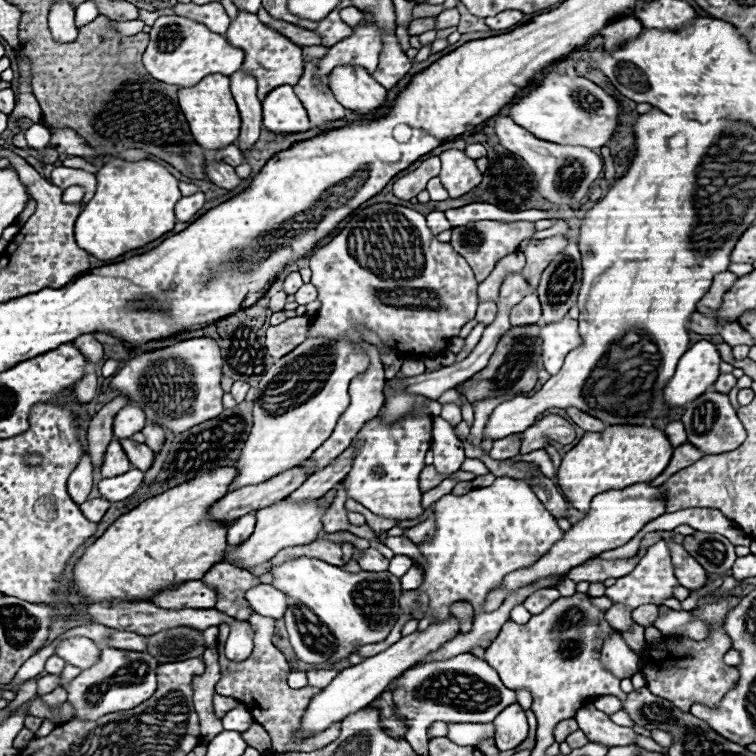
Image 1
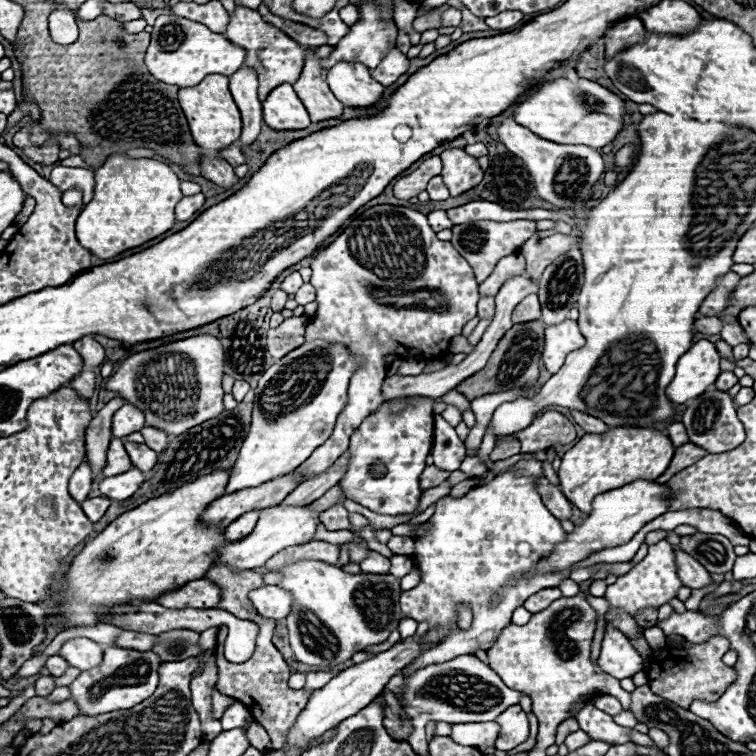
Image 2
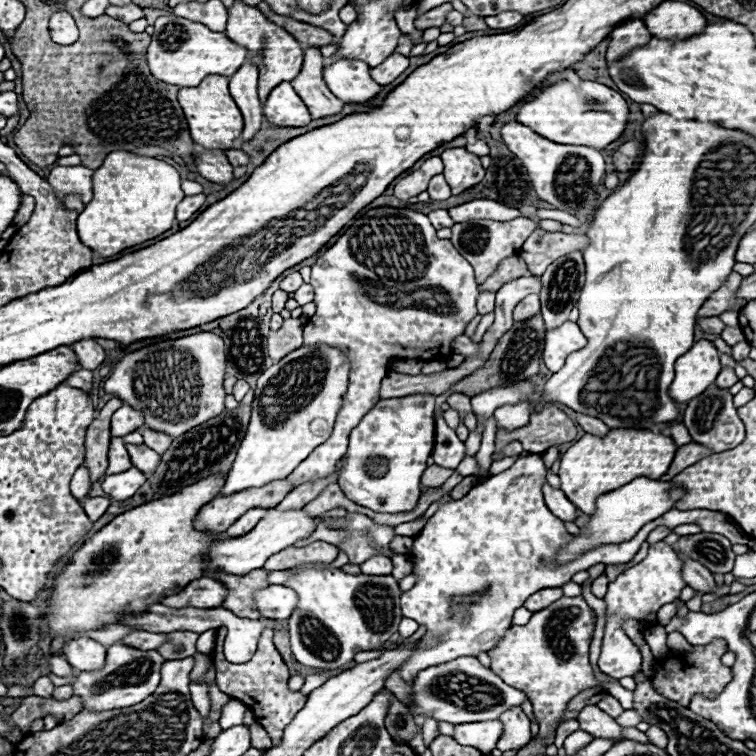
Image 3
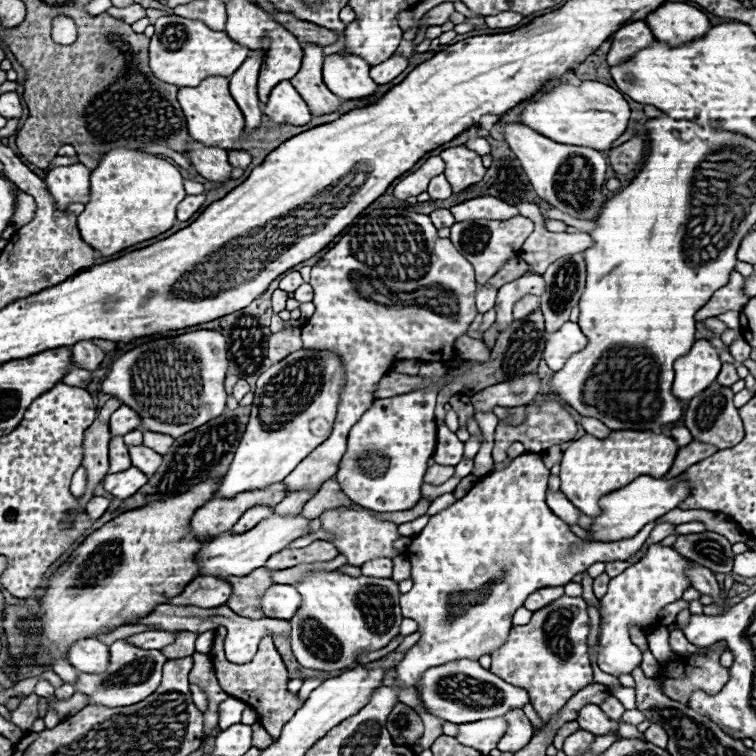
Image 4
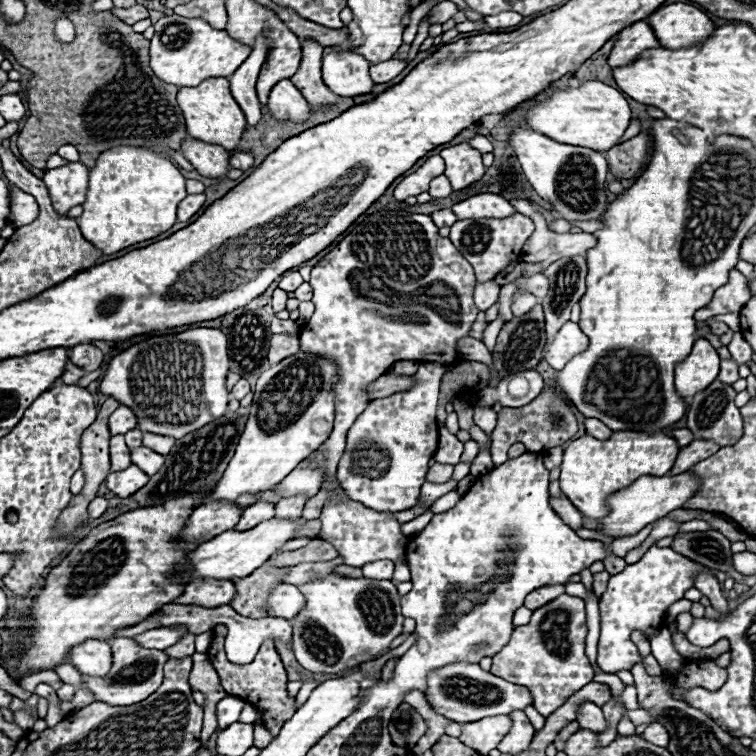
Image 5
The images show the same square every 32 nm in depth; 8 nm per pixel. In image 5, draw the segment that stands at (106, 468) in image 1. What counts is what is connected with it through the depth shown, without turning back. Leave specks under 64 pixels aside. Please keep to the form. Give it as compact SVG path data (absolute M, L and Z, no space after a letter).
M122 434L110 438L110 462L112 462L112 472L120 472L130 466L130 450L124 444Z

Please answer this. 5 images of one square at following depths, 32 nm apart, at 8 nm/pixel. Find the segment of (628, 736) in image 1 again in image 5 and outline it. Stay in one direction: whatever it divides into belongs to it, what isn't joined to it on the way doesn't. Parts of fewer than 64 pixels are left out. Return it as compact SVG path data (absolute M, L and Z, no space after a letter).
M586 702L578 708L578 718L582 728L586 730L596 730L596 734L602 734L606 728L608 728L608 722L600 710L600 706L592 704L592 702Z

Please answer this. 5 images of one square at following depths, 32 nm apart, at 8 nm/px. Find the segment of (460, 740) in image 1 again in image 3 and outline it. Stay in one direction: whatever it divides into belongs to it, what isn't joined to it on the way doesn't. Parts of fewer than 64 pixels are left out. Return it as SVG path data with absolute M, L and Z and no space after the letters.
M488 720L488 722L468 722L454 726L452 738L456 738L456 742L460 742L462 746L472 746L482 754L488 754L490 750L496 748L500 734L502 734L502 722Z

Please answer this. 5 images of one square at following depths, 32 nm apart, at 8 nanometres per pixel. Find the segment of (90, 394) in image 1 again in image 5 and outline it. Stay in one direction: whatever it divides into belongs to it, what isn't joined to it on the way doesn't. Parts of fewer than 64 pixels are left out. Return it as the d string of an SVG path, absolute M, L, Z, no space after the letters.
M68 362L66 372L62 374L60 382L62 382L62 384L72 384L72 386L76 386L76 384L78 384L78 380L80 380L82 376L86 376L86 372L84 372L84 370L80 370L78 366L74 366L72 362Z

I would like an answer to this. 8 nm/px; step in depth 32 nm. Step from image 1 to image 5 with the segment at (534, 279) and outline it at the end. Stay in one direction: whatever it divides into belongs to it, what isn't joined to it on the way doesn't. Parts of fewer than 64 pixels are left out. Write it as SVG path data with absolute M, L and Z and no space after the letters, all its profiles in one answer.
M512 200L512 206L520 214L528 214L536 224L536 230L524 244L524 254L522 254L524 262L540 264L540 268L546 270L546 266L550 266L552 262L564 256L584 256L588 248L596 246L596 238L588 232L578 232L578 234L550 232L546 228L544 216L536 210L534 204L526 200Z

